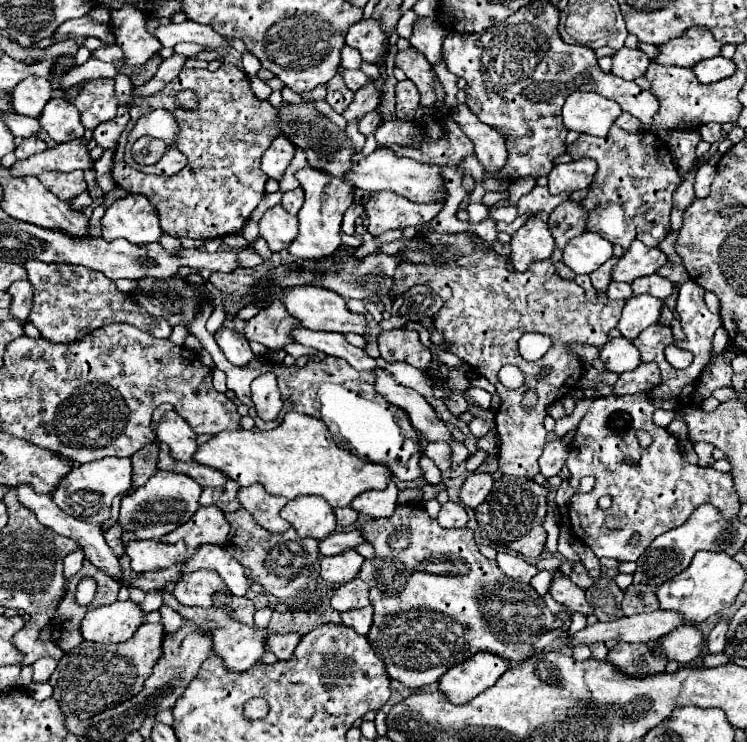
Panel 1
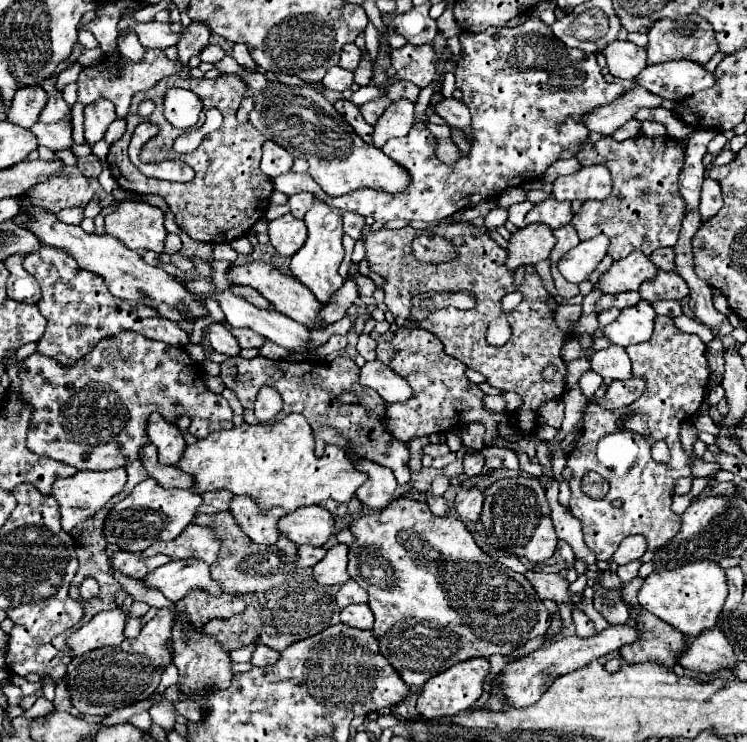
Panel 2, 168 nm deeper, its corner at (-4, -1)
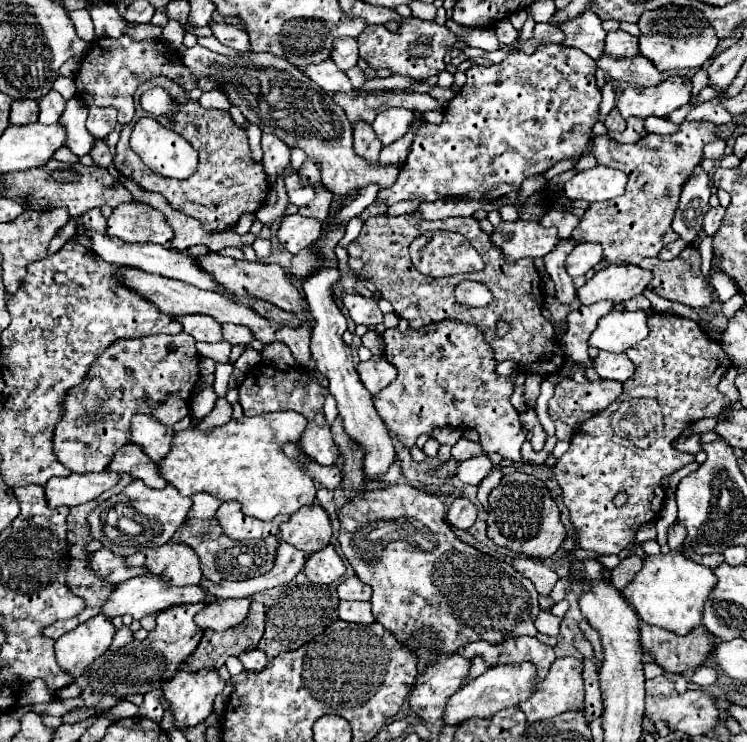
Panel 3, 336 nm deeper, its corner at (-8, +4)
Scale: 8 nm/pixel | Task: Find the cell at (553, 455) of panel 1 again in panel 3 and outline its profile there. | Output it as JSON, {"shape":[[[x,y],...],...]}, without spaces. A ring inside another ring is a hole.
{"shape":[[[442,320],[424,328],[408,328],[406,332],[400,332],[398,328],[386,328],[382,338],[386,344],[384,356],[398,370],[398,378],[374,396],[374,406],[388,430],[392,430],[400,442],[412,448],[420,434],[426,434],[434,428],[474,428],[480,434],[480,446],[486,454],[498,452],[504,458],[520,462],[520,420],[516,408],[510,404],[514,380],[500,378],[494,372],[496,358],[488,342],[484,342],[478,326],[464,324],[460,320]]]}

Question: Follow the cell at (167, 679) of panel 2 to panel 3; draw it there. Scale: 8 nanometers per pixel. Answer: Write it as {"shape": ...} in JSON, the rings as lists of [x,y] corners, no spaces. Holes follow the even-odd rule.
{"shape":[[[152,690],[152,692],[144,694],[144,702],[142,702],[140,710],[138,710],[140,716],[150,718],[150,720],[154,720],[154,722],[160,722],[160,720],[162,720],[162,714],[164,714],[164,708],[162,708],[162,704],[160,704],[160,698],[162,698],[160,690]]]}

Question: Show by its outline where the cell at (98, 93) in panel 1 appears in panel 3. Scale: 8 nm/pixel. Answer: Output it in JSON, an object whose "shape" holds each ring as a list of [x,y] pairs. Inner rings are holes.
{"shape":[[[92,106],[88,120],[86,120],[88,132],[96,138],[102,140],[106,138],[114,126],[116,126],[116,110],[114,108],[100,108],[100,106]]]}

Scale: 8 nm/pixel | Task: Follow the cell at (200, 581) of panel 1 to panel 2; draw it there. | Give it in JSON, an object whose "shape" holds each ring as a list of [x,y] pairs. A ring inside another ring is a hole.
{"shape":[[[188,591],[188,595],[182,599],[182,605],[188,619],[192,619],[190,623],[196,629],[202,629],[214,617],[226,619],[236,613],[242,613],[246,607],[242,597],[238,595],[222,593],[220,597],[216,597],[208,595],[208,591]]]}

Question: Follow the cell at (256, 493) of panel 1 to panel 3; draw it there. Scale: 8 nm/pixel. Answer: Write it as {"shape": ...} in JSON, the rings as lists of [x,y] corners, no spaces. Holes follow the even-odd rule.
{"shape":[[[224,502],[216,512],[216,520],[220,522],[224,534],[232,540],[252,540],[252,538],[264,540],[268,536],[276,536],[280,522],[288,518],[290,516],[276,516],[270,522],[256,520],[256,518],[244,516],[236,502]]]}

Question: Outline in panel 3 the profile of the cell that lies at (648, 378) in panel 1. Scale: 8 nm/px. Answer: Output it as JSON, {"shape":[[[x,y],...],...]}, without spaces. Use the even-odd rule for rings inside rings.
{"shape":[[[562,378],[556,384],[556,392],[548,402],[548,414],[552,422],[560,420],[570,428],[580,428],[584,420],[600,410],[606,410],[622,394],[622,384],[614,380],[596,380],[578,384]]]}

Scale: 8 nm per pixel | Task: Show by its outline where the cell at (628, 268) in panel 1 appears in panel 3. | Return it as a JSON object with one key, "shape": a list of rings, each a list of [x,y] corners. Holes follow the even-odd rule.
{"shape":[[[608,264],[606,268],[598,270],[580,290],[578,300],[584,306],[596,304],[600,300],[610,302],[624,302],[626,298],[634,298],[644,292],[648,282],[652,280],[650,270],[642,270],[638,266],[616,266]]]}

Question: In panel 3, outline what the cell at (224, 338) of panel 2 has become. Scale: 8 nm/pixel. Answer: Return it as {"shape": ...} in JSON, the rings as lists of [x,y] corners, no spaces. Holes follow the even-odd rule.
{"shape":[[[188,314],[188,316],[180,316],[178,322],[184,326],[184,332],[190,334],[198,342],[220,342],[222,340],[220,324],[212,320],[210,316]]]}

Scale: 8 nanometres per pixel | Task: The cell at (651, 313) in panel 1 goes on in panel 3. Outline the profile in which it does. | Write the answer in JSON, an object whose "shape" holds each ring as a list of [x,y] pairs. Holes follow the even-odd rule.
{"shape":[[[612,310],[598,320],[596,330],[588,338],[588,346],[606,352],[626,352],[648,336],[648,316],[644,310],[618,312]]]}

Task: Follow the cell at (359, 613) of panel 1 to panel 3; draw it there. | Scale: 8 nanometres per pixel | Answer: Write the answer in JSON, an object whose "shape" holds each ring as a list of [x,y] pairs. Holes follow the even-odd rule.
{"shape":[[[340,602],[338,604],[338,618],[354,624],[372,624],[370,602]]]}

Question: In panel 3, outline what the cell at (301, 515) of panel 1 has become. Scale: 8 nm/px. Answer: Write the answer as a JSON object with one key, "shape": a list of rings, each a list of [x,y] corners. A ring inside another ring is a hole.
{"shape":[[[318,502],[302,506],[298,512],[292,514],[288,522],[280,524],[280,540],[292,544],[298,550],[304,550],[306,554],[326,548],[330,538],[330,518]]]}

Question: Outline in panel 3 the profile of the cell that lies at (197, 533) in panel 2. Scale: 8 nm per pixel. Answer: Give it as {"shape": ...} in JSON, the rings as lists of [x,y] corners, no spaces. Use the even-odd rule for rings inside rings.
{"shape":[[[164,544],[146,548],[126,558],[128,566],[144,566],[168,586],[188,586],[202,580],[200,560],[196,552],[184,544]]]}

